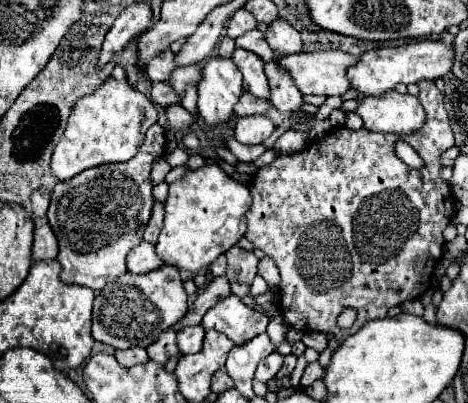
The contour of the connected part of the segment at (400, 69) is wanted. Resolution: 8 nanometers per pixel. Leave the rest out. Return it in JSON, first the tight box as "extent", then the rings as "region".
{"extent":[346,41,452,97],"region":[[[418,41],[402,47],[380,47],[362,53],[356,65],[346,69],[350,87],[356,89],[362,97],[384,95],[394,89],[394,85],[418,83],[420,79],[438,79],[444,77],[452,69],[452,47],[438,41]]]}

